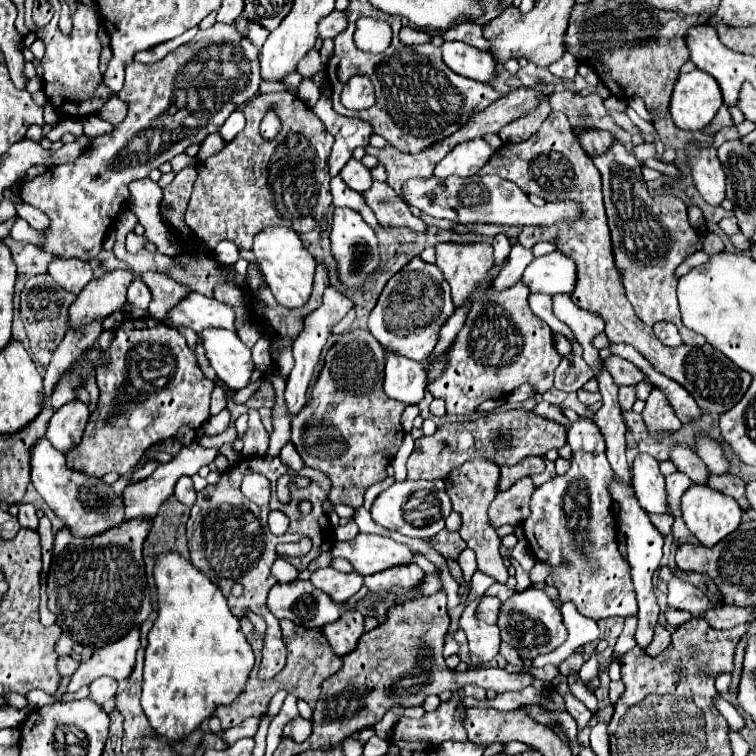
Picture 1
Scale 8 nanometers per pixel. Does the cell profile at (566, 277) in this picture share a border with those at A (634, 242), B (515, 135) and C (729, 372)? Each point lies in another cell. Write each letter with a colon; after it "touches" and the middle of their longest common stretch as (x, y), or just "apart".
A: apart
B: apart
C: touches (575, 267)

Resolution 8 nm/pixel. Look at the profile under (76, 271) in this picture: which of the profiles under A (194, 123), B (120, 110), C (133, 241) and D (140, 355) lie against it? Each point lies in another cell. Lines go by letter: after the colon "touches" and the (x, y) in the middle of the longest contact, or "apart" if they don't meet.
A: touches (72, 257)
B: apart
C: apart
D: apart

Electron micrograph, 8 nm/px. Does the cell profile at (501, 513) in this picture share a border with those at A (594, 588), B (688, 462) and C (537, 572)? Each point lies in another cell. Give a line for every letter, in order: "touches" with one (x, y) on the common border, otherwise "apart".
A: touches (528, 507)
B: apart
C: apart

